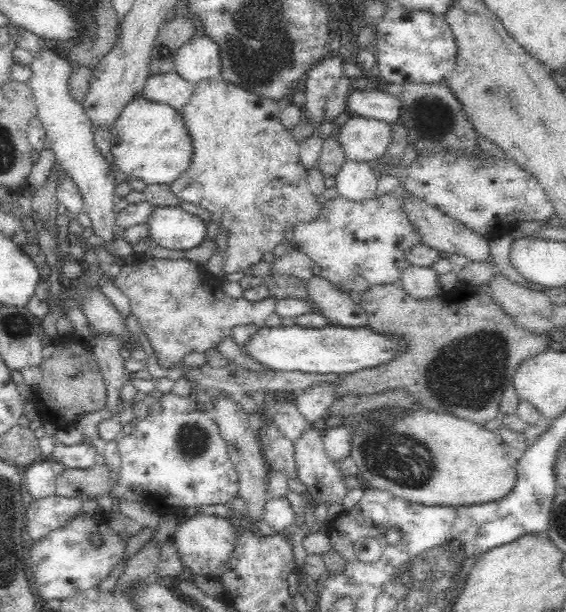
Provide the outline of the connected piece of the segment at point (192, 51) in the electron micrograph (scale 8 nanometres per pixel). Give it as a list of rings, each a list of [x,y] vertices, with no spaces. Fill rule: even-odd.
[[[197,33],[175,55],[174,71],[191,85],[205,79],[220,79],[220,54],[217,43]]]

